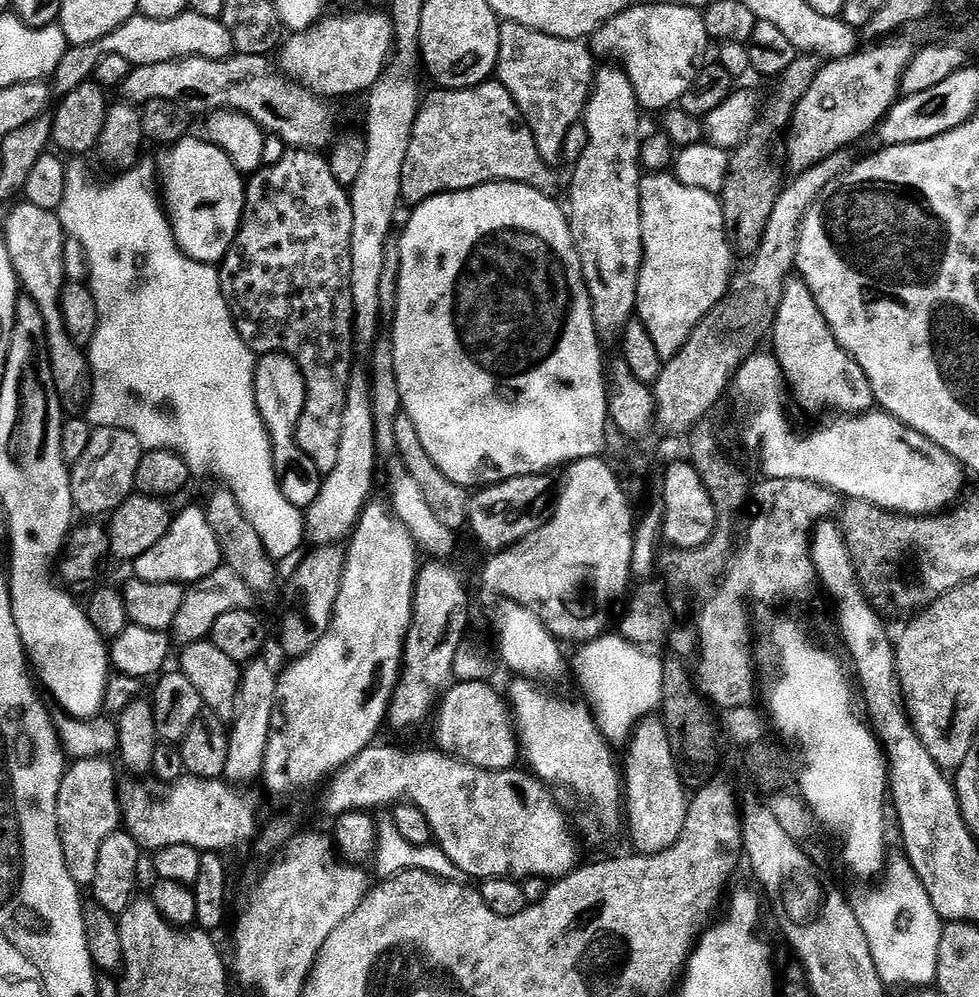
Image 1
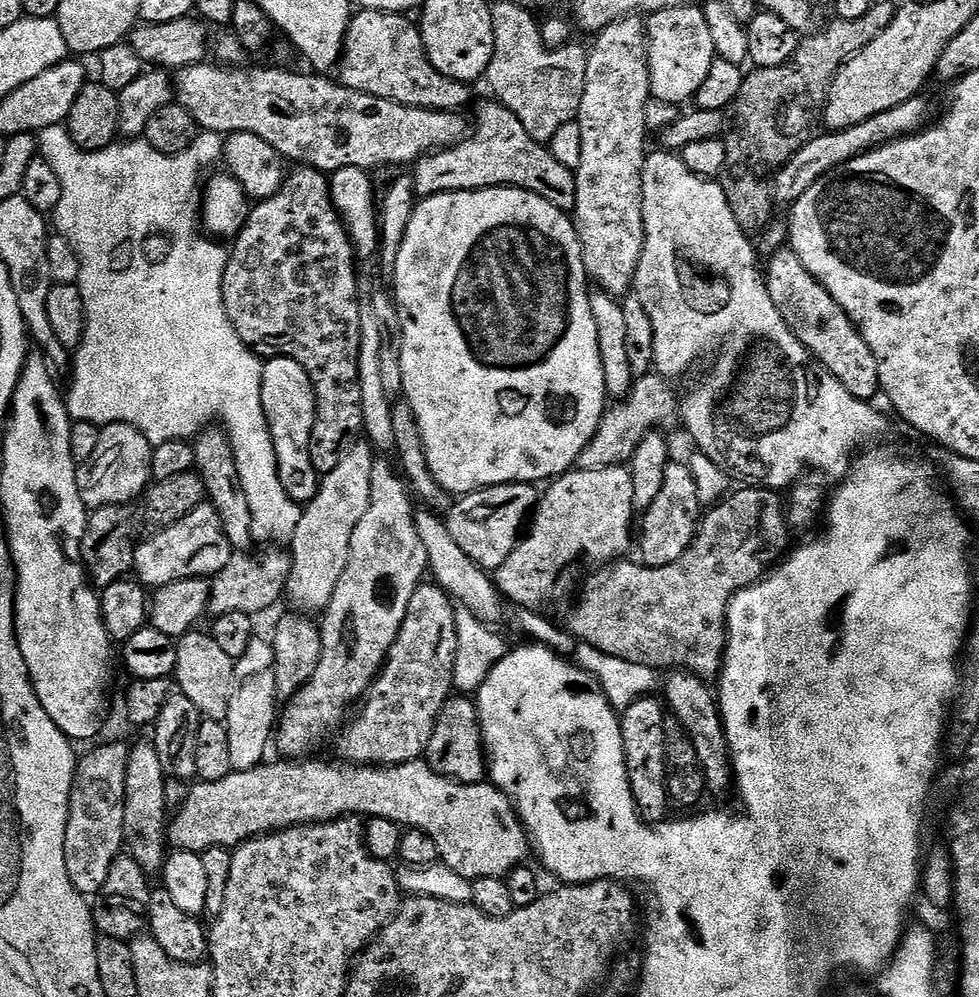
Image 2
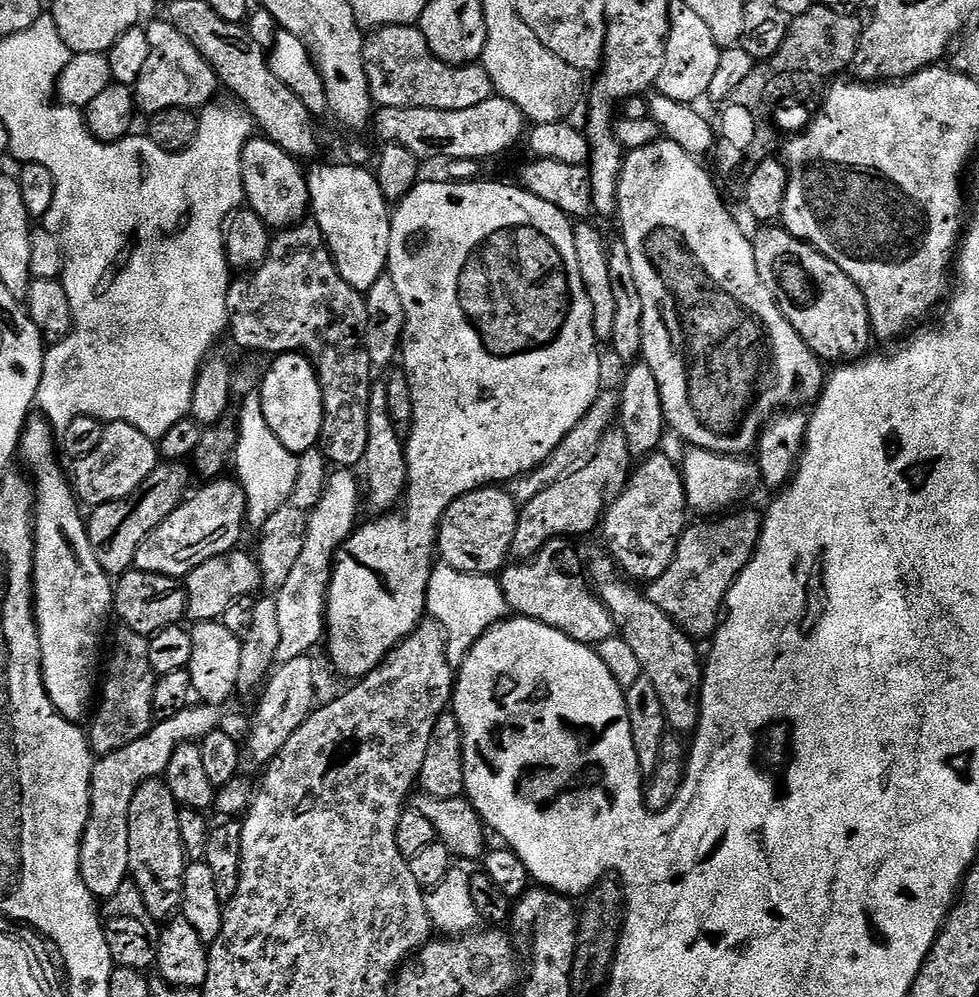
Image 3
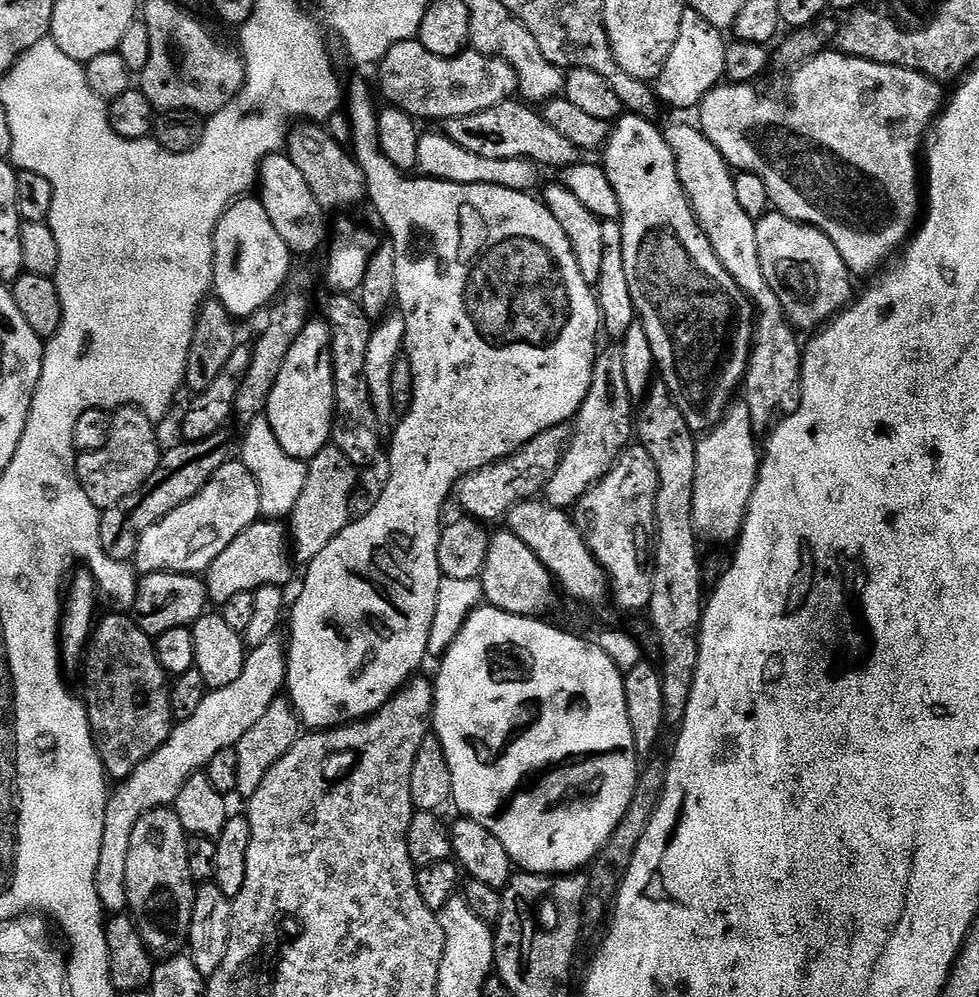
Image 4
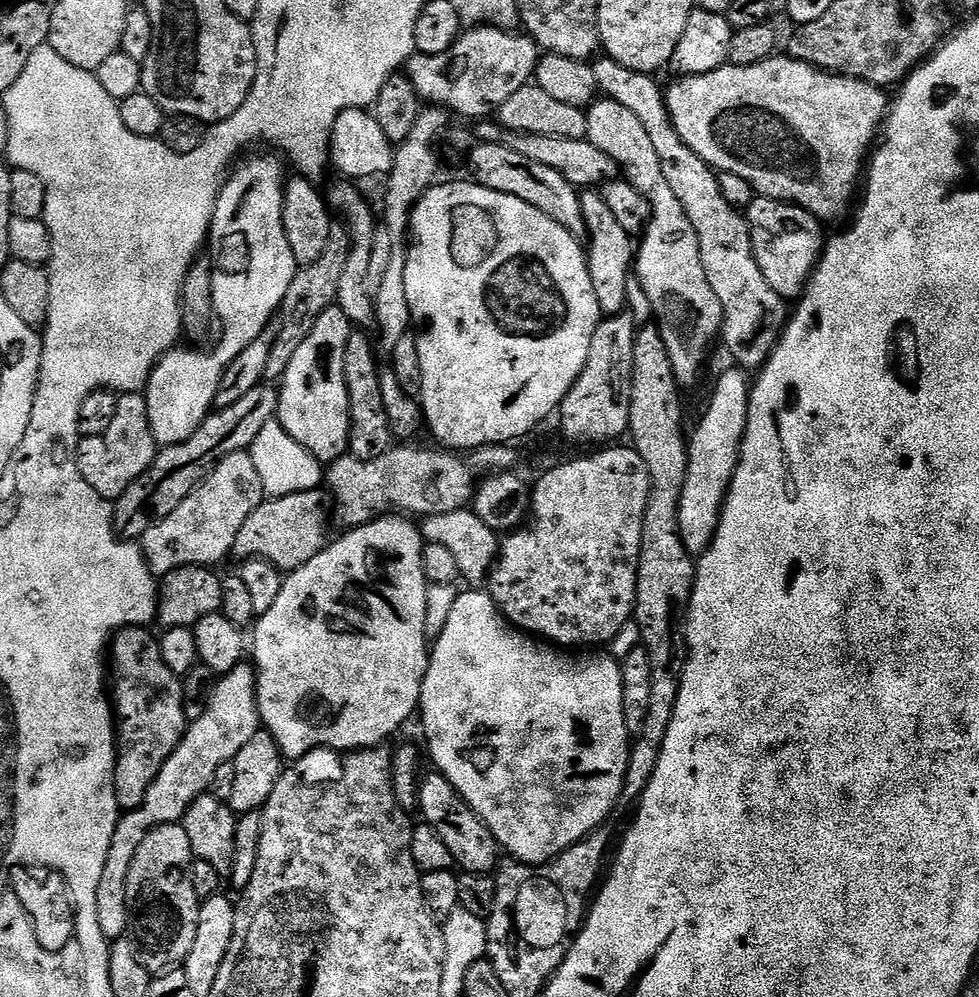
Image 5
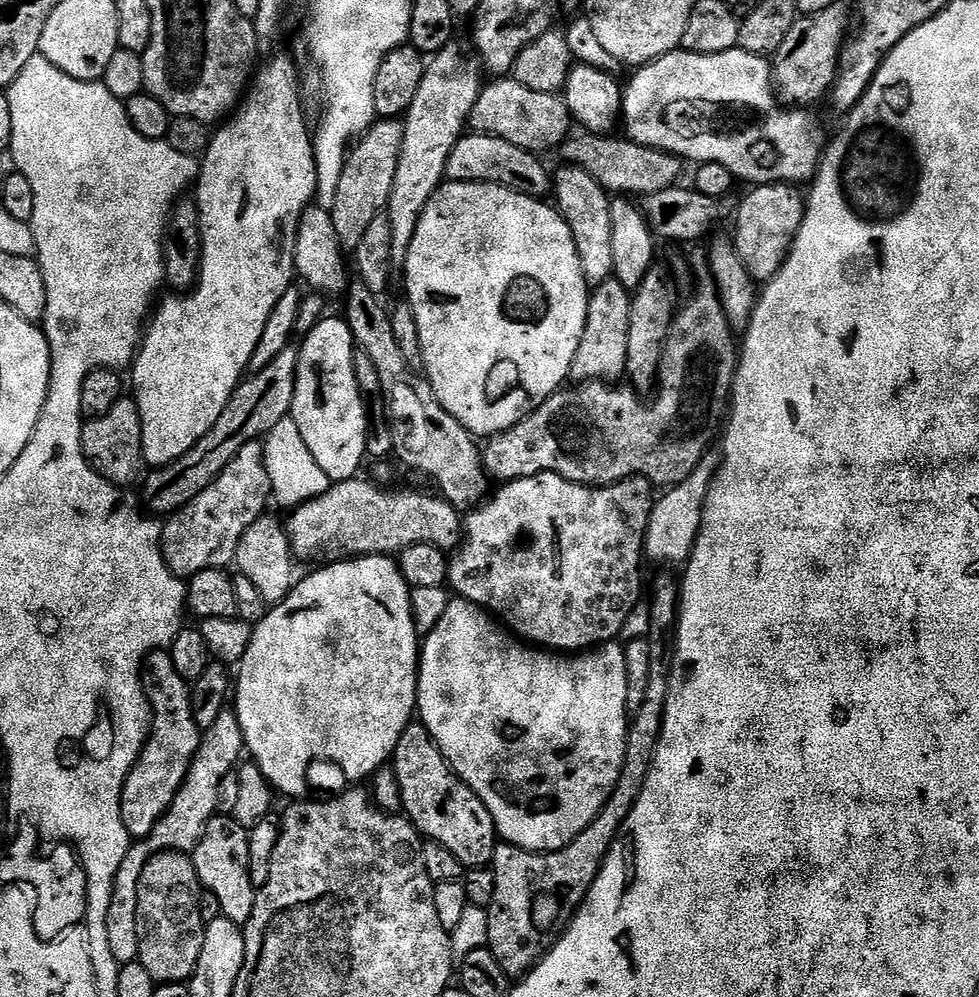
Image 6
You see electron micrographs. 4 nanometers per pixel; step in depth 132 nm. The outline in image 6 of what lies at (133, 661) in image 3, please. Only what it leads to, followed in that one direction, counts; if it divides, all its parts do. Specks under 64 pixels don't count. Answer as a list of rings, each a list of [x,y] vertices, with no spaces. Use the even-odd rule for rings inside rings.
[[[161,650],[145,656],[142,679],[144,697],[152,708],[152,730],[135,766],[124,780],[124,789],[120,795],[122,826],[126,826],[129,837],[132,838],[148,836],[157,821],[168,812],[178,790],[184,784],[202,739],[202,729],[194,722],[189,681],[178,674],[171,651]]]

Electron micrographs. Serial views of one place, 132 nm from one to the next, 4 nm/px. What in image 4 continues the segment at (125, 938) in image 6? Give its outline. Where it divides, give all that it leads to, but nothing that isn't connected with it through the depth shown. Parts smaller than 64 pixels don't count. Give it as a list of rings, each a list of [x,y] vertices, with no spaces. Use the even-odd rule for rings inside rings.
[[[273,638],[267,644],[251,649],[245,655],[242,678],[230,682],[230,686],[209,691],[207,698],[190,714],[190,718],[179,721],[173,727],[170,738],[146,762],[142,762],[134,774],[115,785],[108,798],[106,826],[102,830],[102,852],[98,854],[96,885],[98,898],[105,913],[120,914],[127,909],[126,898],[126,854],[130,854],[130,834],[138,826],[138,818],[155,808],[175,805],[178,790],[192,776],[207,769],[210,758],[218,750],[235,748],[236,744],[266,714],[270,702],[274,702],[285,691],[288,678],[288,657],[283,643]]]

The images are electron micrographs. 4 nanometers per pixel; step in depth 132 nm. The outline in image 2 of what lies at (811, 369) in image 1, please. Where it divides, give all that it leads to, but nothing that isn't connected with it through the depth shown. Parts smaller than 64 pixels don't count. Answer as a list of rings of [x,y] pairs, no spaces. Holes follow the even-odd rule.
[[[785,246],[778,252],[771,253],[772,260],[766,264],[766,283],[770,298],[778,306],[782,318],[788,324],[791,332],[800,340],[802,346],[808,348],[818,361],[823,371],[834,374],[834,378],[850,394],[860,400],[871,401],[872,395],[880,392],[878,366],[874,362],[874,354],[866,346],[856,327],[853,326],[848,315],[834,302],[834,298],[822,286],[806,266],[792,252],[791,247]]]

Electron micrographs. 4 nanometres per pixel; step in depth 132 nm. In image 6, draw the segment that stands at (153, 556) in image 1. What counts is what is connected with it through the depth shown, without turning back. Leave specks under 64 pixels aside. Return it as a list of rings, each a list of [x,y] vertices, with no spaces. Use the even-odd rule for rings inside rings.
[[[252,440],[246,446],[242,446],[242,450],[234,454],[234,458],[230,458],[230,462],[216,475],[214,482],[206,486],[206,490],[202,490],[186,506],[182,506],[167,517],[160,534],[160,550],[164,553],[169,570],[175,576],[190,578],[202,570],[227,569],[229,567],[227,564],[231,565],[236,559],[238,542],[242,534],[246,534],[248,527],[258,517],[265,515],[267,508],[264,507],[267,504],[270,504],[270,478],[266,474],[264,446],[260,440]]]

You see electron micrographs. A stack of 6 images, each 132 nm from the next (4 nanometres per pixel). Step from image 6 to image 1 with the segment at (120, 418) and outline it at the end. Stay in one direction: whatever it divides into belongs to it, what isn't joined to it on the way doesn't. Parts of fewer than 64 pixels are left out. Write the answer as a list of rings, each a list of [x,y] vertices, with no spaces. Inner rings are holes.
[[[98,428],[93,431],[90,446],[86,454],[71,465],[72,507],[84,516],[104,516],[116,511],[128,496],[133,495],[136,483],[134,474],[138,474],[138,462],[144,457],[145,449],[141,448],[138,438],[126,430],[117,428]]]

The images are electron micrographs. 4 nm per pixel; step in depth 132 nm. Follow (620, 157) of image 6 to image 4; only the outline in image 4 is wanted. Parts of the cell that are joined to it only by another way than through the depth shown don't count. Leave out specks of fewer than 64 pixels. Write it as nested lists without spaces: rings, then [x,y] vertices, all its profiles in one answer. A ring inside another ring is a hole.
[[[516,98],[503,100],[498,106],[490,106],[490,110],[482,110],[478,114],[445,120],[442,132],[458,146],[481,158],[530,160],[536,166],[545,164],[557,170],[566,169],[578,160],[575,144],[558,134],[535,107]]]

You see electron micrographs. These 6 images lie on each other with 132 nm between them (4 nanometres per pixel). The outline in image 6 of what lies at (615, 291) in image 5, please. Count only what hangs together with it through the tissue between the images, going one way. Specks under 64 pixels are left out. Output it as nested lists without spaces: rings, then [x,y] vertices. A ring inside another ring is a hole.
[[[563,166],[554,172],[555,207],[574,234],[578,258],[582,262],[582,274],[589,285],[595,286],[606,282],[612,276],[612,255],[610,254],[610,206],[609,192],[590,174],[581,168]]]

